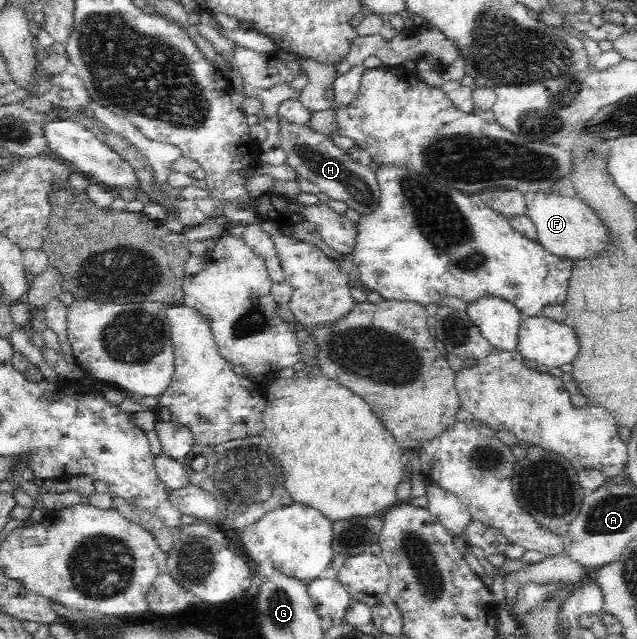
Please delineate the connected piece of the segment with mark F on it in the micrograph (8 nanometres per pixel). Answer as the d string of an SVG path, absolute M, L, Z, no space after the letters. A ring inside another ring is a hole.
M552 191L527 194L525 213L536 230L536 241L553 255L572 261L596 256L608 241L608 230L596 212L577 196L562 196Z

